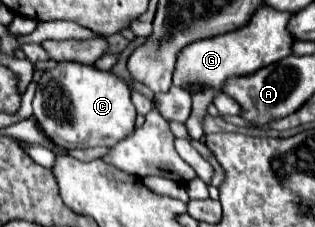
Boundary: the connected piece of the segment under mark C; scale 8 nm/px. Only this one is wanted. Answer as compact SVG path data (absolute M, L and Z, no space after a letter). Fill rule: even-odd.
M57 62L55 68L49 68L41 74L37 80L37 92L33 98L33 116L41 124L41 128L47 132L47 136L63 148L91 148L91 146L105 146L113 148L119 140L125 140L135 130L135 106L131 102L131 88L129 84L119 78L111 70L99 70L93 64L81 64L81 62ZM51 100L71 100L69 114L71 122L63 120L63 116L57 118L57 110L51 108Z

